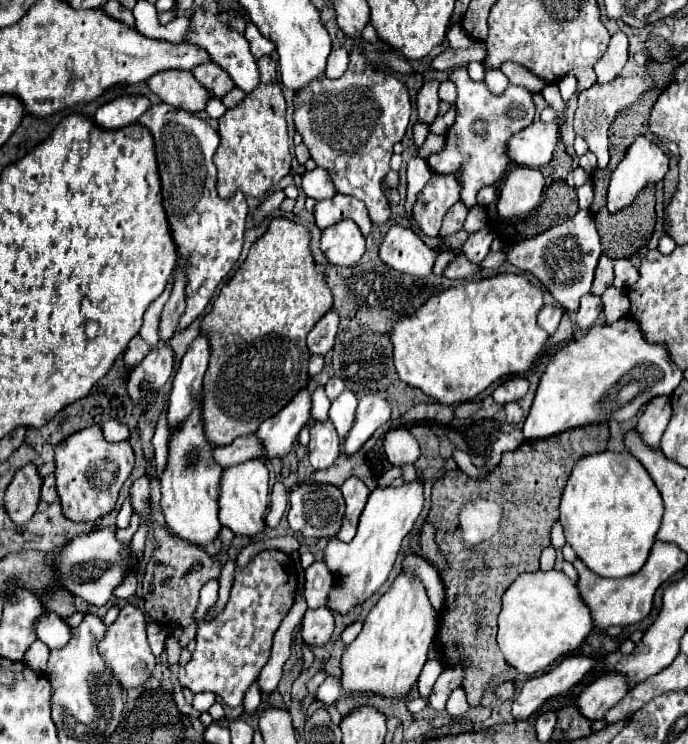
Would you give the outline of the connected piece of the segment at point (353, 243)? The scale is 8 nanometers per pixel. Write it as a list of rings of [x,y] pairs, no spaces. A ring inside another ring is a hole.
[[[340,221],[322,231],[320,249],[330,263],[350,267],[364,255],[366,239],[354,221]]]

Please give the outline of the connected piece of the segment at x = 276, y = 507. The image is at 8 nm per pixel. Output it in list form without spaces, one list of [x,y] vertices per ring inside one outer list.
[[[282,481],[274,483],[272,487],[272,495],[270,495],[270,511],[268,511],[268,527],[276,527],[280,517],[278,513],[286,513],[286,507],[288,507],[288,493],[286,493],[286,487]]]

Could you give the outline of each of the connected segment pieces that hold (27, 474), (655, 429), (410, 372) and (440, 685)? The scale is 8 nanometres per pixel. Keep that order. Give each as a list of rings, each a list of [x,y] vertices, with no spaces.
[[[28,463],[14,473],[14,479],[4,495],[6,511],[14,523],[22,525],[30,521],[40,499],[40,487],[42,487],[42,479],[38,475],[36,465]]]
[[[656,397],[654,401],[650,401],[644,409],[644,413],[640,415],[638,419],[638,431],[642,435],[642,439],[652,445],[652,447],[658,447],[664,429],[670,421],[670,399],[668,397]]]
[[[500,273],[490,279],[470,281],[460,287],[446,289],[430,297],[412,317],[394,325],[390,335],[394,345],[394,367],[404,383],[422,389],[440,405],[472,401],[494,381],[506,375],[526,375],[534,367],[536,357],[544,351],[548,341],[548,333],[536,325],[536,315],[542,307],[542,291],[524,275],[514,273]]]
[[[444,669],[444,673],[440,673],[430,693],[430,707],[436,711],[442,711],[446,707],[450,693],[456,687],[460,687],[460,681],[462,681],[462,669]]]

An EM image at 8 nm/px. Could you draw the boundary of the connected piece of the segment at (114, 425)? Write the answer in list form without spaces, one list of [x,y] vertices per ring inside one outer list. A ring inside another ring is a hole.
[[[104,421],[100,427],[102,427],[102,431],[104,431],[104,437],[106,437],[110,443],[124,441],[124,439],[128,439],[128,435],[130,435],[128,427],[122,425],[122,423],[118,423],[118,421]]]

